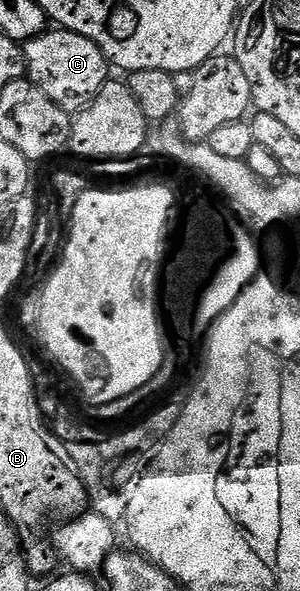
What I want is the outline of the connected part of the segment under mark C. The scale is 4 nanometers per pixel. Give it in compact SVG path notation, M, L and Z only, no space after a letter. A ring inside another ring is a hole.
M49 28L42 36L23 43L22 53L27 81L42 88L42 92L46 92L46 96L50 96L58 108L73 116L85 110L110 80L108 57L94 40L86 40L86 36L78 32Z

